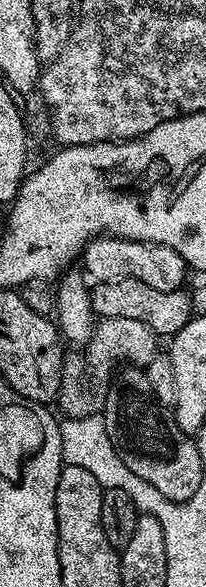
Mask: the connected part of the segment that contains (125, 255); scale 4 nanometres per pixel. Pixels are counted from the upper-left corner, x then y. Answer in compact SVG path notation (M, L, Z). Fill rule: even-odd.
M106 235L96 237L84 247L81 254L82 261L86 276L95 277L96 282L116 281L128 277L137 279L141 283L149 283L149 287L157 287L157 291L183 289L185 285L183 276L189 273L188 265L183 262L181 255L177 255L177 251L148 241L131 241L128 237Z

